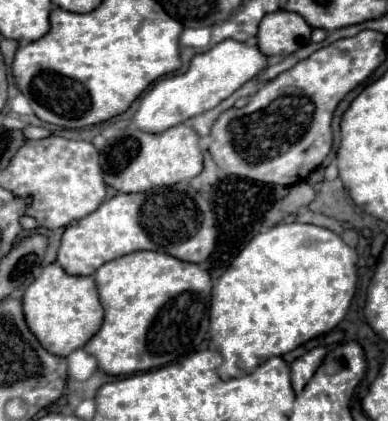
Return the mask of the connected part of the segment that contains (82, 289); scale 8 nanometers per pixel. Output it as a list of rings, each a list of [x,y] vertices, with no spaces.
[[[51,263],[47,267],[43,267],[43,273],[25,289],[23,293],[23,313],[25,313],[25,321],[27,327],[33,331],[33,335],[37,337],[37,341],[53,355],[61,355],[67,357],[71,351],[83,347],[101,327],[101,303],[97,299],[97,287],[95,281],[91,277],[75,277],[69,275],[61,269],[59,263]]]

